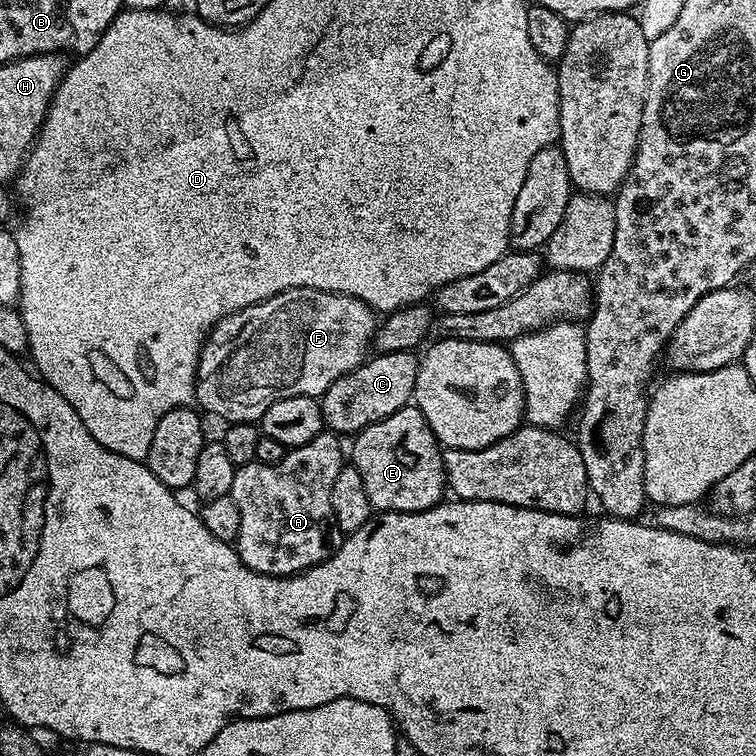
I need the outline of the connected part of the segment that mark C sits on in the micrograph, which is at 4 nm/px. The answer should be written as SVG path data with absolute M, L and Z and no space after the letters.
M381 352L338 378L319 397L324 423L337 434L355 434L382 418L390 418L394 410L409 407L416 391L420 356L411 352Z

